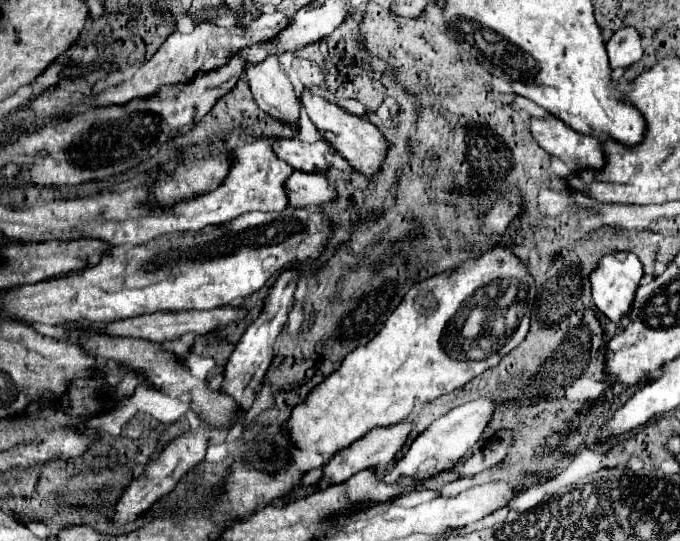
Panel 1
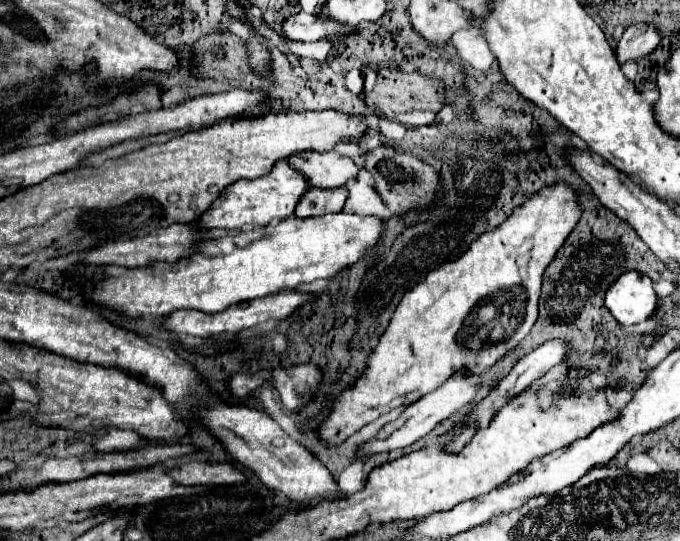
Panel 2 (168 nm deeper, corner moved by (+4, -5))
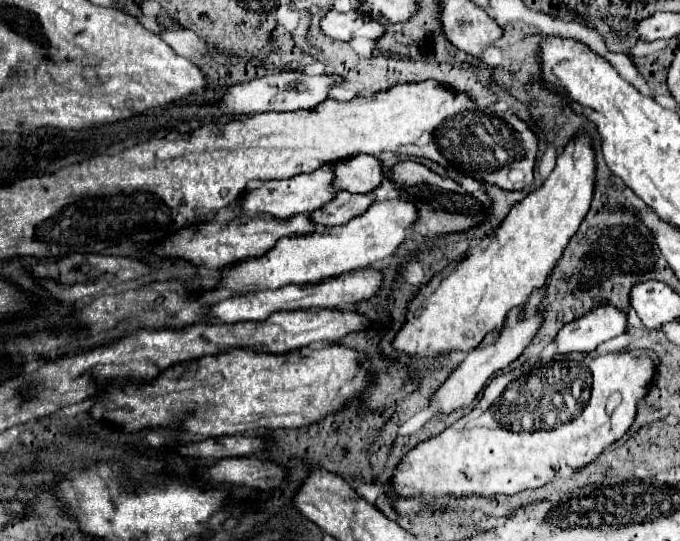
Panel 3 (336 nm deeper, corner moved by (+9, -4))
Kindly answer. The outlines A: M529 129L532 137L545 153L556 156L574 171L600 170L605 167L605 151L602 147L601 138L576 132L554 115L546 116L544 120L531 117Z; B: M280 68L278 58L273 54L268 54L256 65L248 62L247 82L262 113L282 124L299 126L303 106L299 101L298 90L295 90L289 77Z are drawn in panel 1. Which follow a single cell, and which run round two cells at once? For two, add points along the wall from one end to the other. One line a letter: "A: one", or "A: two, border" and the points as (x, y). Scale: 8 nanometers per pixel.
A: one
B: one

